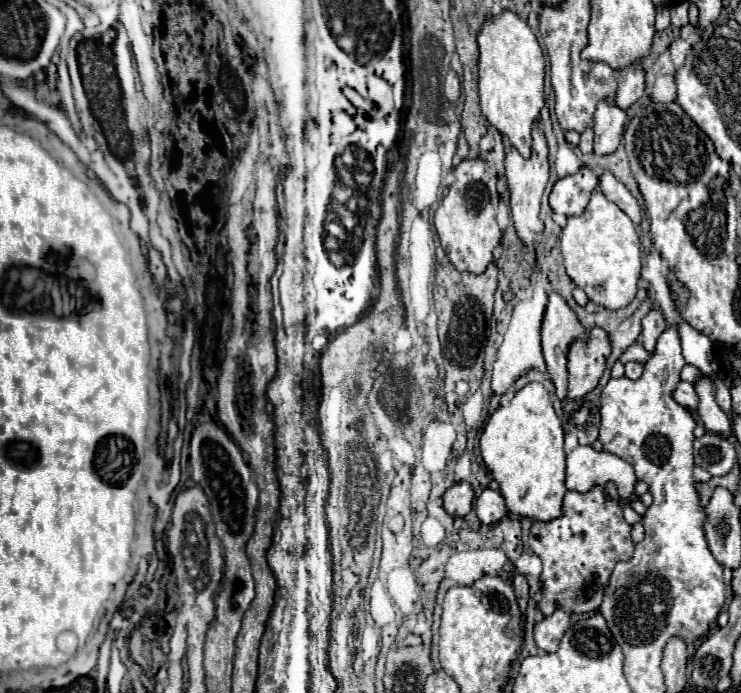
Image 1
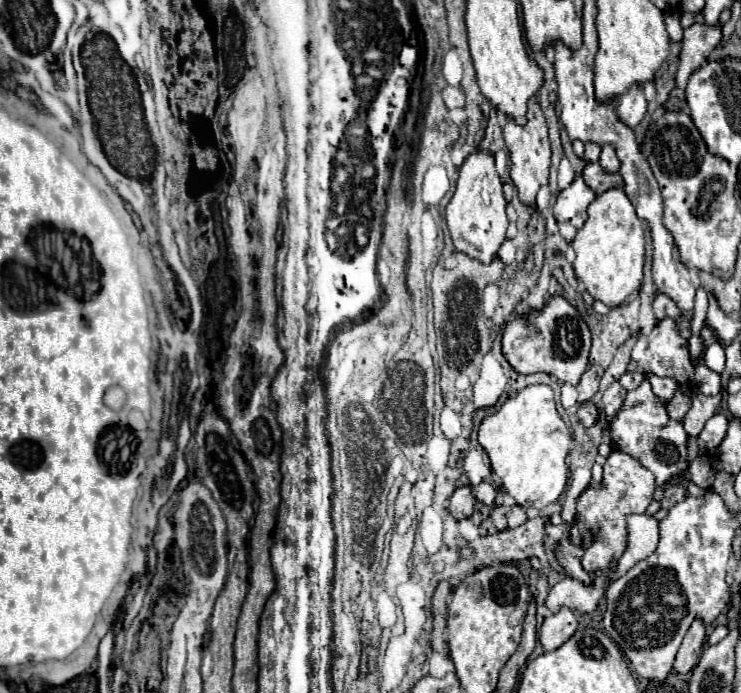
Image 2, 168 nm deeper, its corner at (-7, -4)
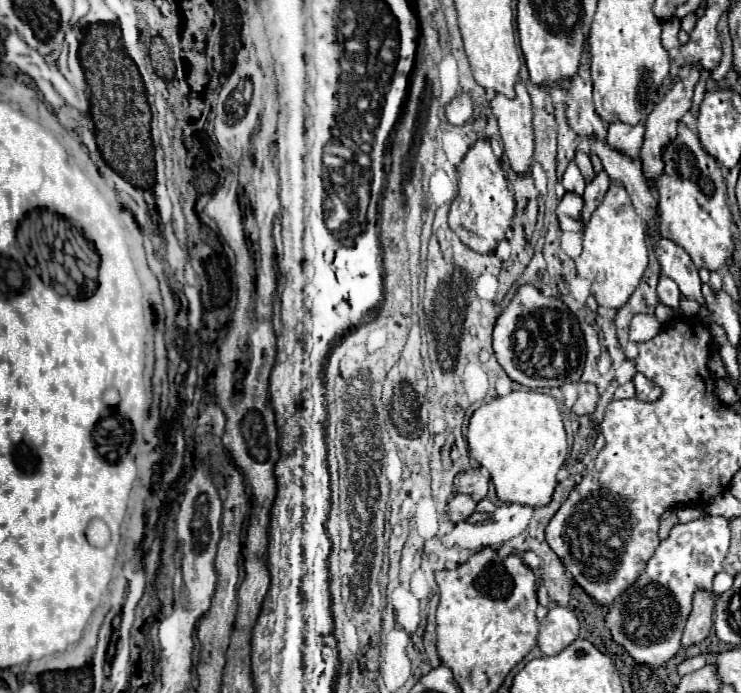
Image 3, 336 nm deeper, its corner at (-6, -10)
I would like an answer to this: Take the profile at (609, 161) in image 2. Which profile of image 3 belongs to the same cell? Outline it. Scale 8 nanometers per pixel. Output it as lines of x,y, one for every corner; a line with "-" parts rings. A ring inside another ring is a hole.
600,171
590,183
586,183
586,191
584,191
584,195
582,195
582,199
584,199
582,221
584,221
584,223
590,221
592,211
602,203
608,187
610,187
610,177
608,177
604,171

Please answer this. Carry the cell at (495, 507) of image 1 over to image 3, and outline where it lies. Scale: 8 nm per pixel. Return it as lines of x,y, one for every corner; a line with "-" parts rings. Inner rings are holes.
470,469
454,477
454,489
470,495
474,501
482,501
488,493
488,477
482,469

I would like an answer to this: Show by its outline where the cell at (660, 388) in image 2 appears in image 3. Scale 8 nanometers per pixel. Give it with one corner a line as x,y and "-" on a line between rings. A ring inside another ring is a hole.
636,373
632,383
636,387
636,399
638,401
654,401
654,399
658,399
658,395
660,395
658,387
654,387
654,383
650,383
650,379
646,379
642,373

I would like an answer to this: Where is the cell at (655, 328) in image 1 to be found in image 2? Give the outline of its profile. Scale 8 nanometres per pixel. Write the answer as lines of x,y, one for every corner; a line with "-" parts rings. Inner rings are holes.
657,293
653,301
653,313
655,313
657,323
667,317
679,317
679,309
675,309
675,303
669,297
663,297
661,293

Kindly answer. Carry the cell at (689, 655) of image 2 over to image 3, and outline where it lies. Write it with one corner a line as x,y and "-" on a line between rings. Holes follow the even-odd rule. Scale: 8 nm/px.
698,589
694,593
692,611
688,615
684,633
682,633
682,645
696,645
704,641
712,629
712,611
714,611
716,595
706,589

